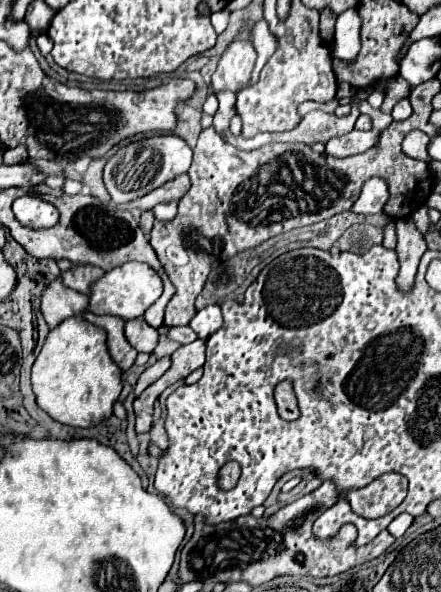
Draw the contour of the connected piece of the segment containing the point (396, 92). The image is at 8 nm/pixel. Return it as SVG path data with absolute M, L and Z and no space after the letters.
M398 75L396 79L390 79L388 85L384 85L384 103L380 107L382 113L390 113L392 107L402 99L410 95L410 85Z

